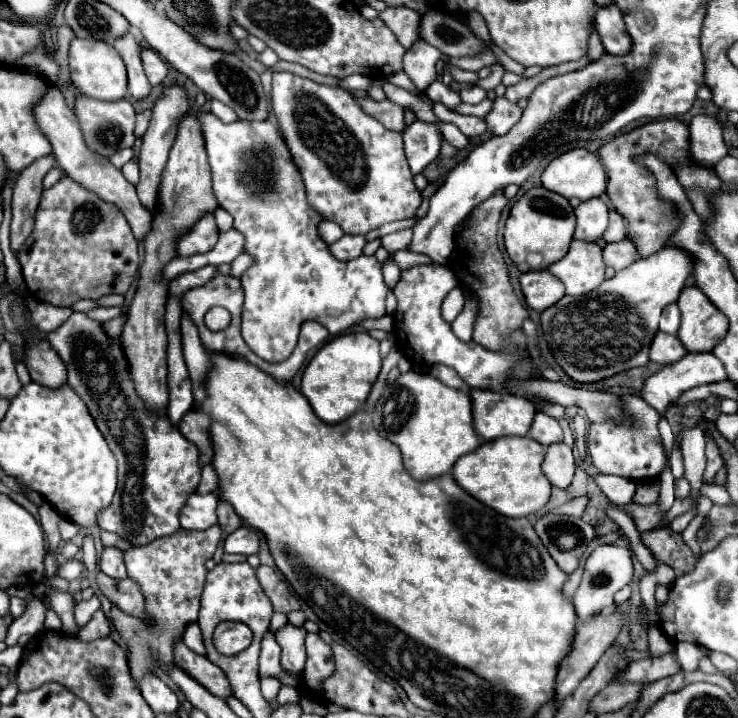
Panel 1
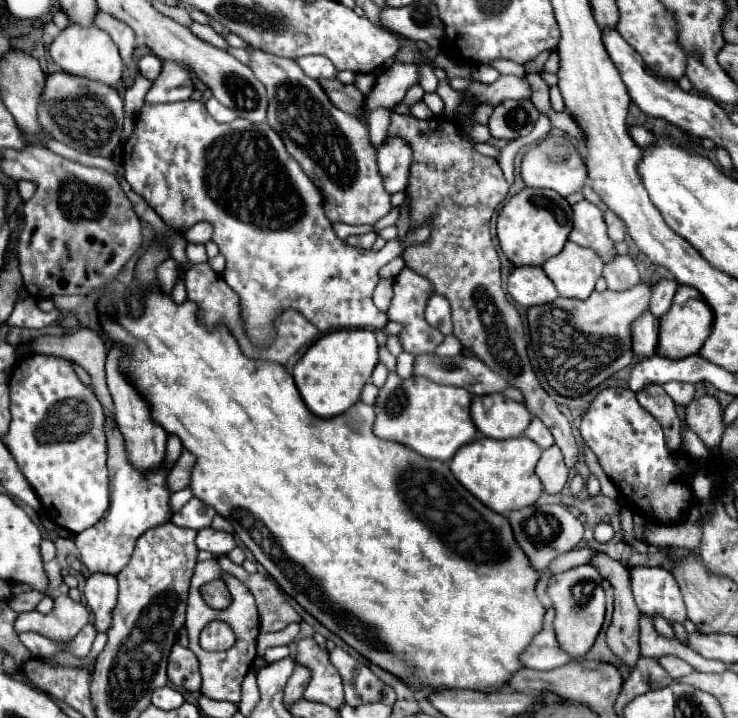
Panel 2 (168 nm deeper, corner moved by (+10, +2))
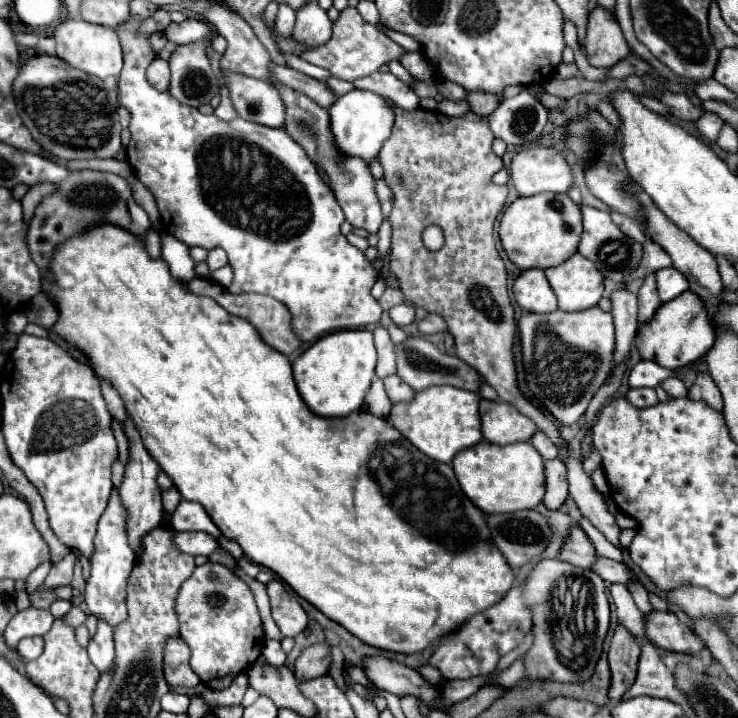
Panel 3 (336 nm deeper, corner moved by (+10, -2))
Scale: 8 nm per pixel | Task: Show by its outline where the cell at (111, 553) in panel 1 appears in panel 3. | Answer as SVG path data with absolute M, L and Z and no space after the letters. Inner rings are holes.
M99 620L97 622L97 632L95 636L89 640L89 646L87 646L87 652L89 652L89 658L91 662L101 670L109 670L113 666L113 658L115 658L115 648L113 648L113 628Z

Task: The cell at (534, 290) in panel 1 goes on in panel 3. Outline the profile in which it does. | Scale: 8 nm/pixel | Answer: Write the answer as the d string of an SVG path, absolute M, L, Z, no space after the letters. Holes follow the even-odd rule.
M541 268L523 270L513 282L515 302L527 312L553 312L557 310L557 298Z

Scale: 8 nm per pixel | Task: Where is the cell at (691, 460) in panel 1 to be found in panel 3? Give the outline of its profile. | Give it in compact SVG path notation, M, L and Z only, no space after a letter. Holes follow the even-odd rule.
M669 378L669 380L665 380L661 386L663 386L665 392L667 392L669 396L673 396L673 398L683 398L683 396L687 396L687 392L689 392L679 378Z

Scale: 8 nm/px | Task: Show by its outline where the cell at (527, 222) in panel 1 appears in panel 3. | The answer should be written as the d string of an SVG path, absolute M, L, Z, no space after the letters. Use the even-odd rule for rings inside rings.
M535 194L517 198L501 216L499 238L505 254L521 270L559 266L577 252L581 226L581 210L567 194Z

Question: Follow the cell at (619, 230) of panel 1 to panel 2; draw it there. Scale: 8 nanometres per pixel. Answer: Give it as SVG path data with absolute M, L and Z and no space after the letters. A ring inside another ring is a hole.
M611 210L605 212L605 224L607 224L607 234L609 238L613 238L615 242L623 242L625 240L625 224L621 218L617 218Z

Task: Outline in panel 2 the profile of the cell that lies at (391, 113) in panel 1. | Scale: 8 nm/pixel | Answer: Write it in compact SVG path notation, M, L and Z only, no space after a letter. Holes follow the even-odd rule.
M317 80L323 88L323 92L329 96L331 104L337 106L339 110L359 116L359 118L367 118L363 114L363 94L353 86L353 84L341 84L339 80Z

